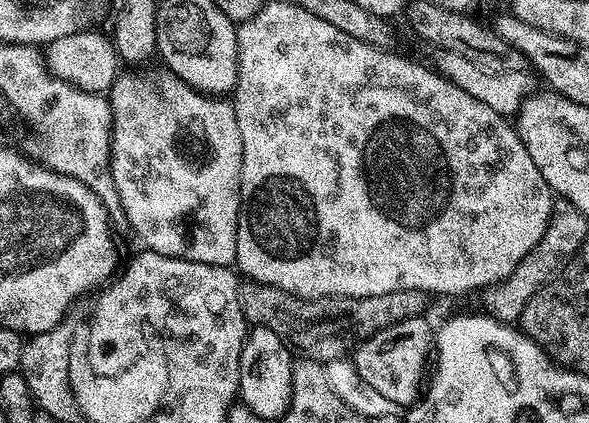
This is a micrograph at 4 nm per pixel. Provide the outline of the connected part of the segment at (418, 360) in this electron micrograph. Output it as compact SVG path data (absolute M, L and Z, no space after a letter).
M422 315L394 323L356 345L353 350L353 362L361 379L399 407L410 407L420 400L425 385L423 368L427 365L427 356L433 353L433 325L431 329L426 319Z

